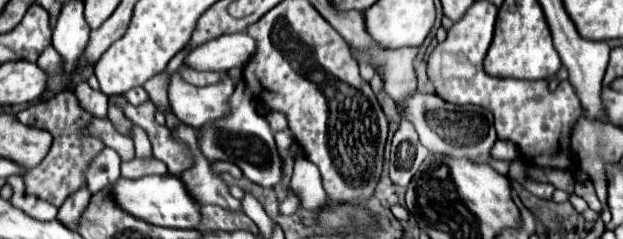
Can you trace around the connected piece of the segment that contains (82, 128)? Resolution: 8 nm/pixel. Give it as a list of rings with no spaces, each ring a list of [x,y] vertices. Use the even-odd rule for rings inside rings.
[[[66,91],[48,103],[30,105],[28,109],[16,113],[16,119],[24,125],[34,125],[38,129],[46,129],[52,133],[54,143],[52,143],[48,157],[42,161],[42,165],[38,165],[36,169],[32,169],[24,175],[24,183],[26,183],[28,195],[36,195],[40,199],[46,199],[54,207],[60,207],[64,203],[64,199],[68,195],[72,195],[72,191],[86,187],[86,177],[84,177],[86,169],[90,167],[92,159],[106,147],[102,139],[98,139],[86,131],[90,127],[90,121],[94,119],[94,115],[80,107],[76,95],[72,91]]]

